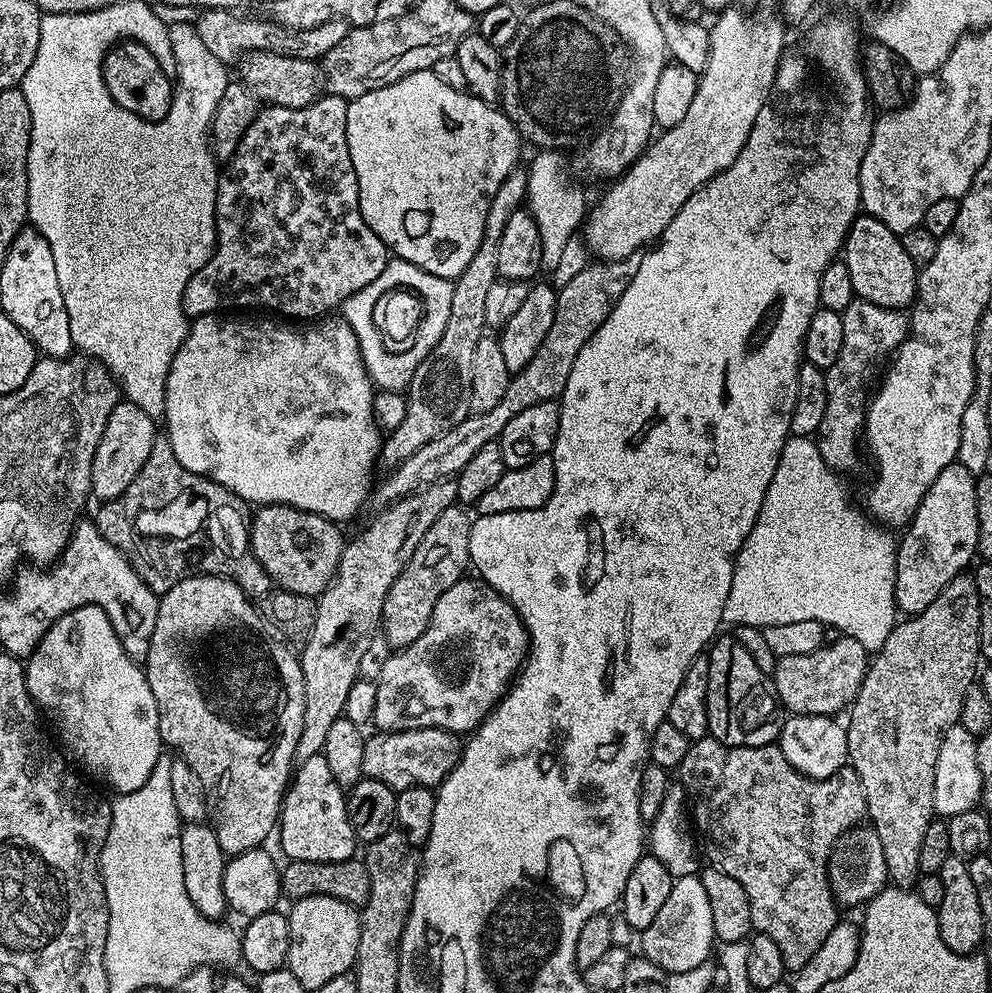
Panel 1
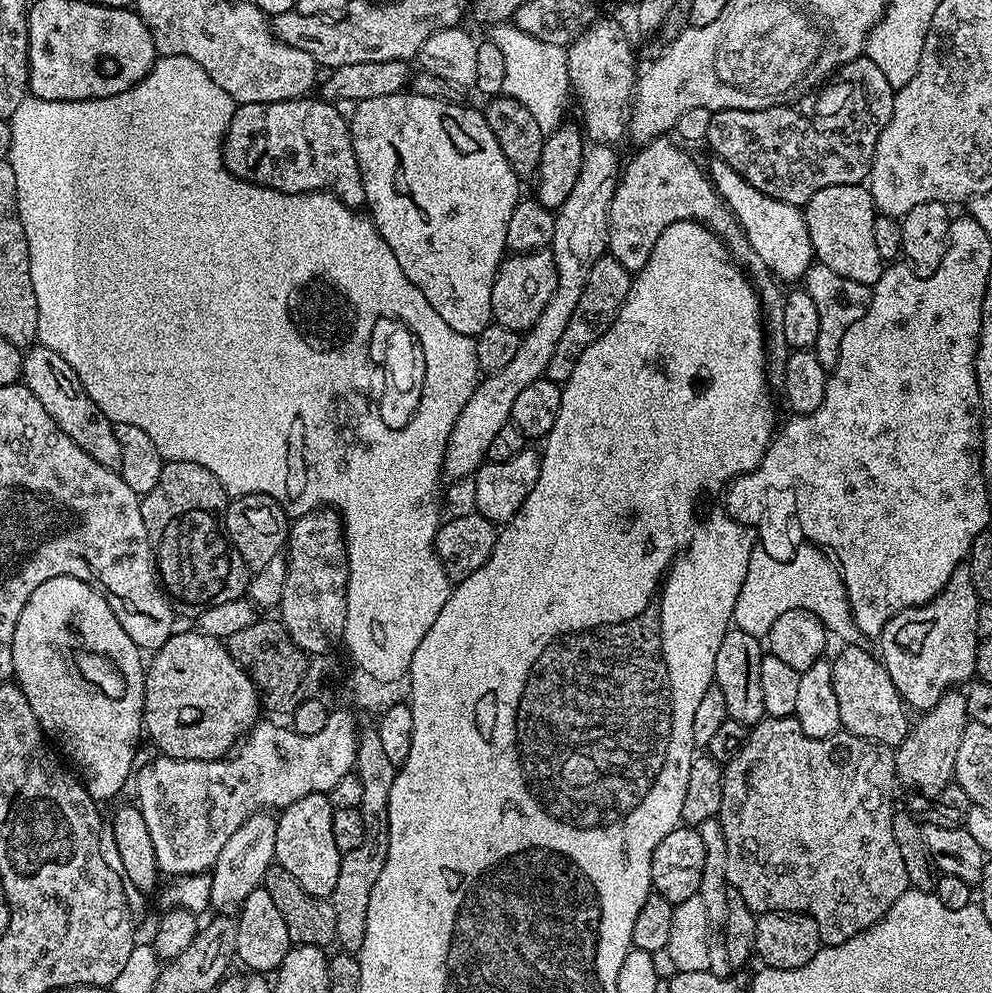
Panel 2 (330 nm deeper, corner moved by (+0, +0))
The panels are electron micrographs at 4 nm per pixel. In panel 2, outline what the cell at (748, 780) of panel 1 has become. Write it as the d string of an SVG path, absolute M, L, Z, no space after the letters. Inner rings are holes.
M765 716L749 731L746 746L742 746L742 754L738 754L738 758L731 760L724 768L722 806L718 819L726 838L726 878L730 887L742 894L746 906L754 913L786 910L804 912L814 918L820 943L824 946L841 944L854 938L854 934L874 926L910 886L906 878L906 865L902 863L902 853L898 851L898 842L894 842L892 833L892 787L897 787L897 784L896 754L885 744L863 740L843 730L826 738L810 738L810 734L802 730L795 716Z

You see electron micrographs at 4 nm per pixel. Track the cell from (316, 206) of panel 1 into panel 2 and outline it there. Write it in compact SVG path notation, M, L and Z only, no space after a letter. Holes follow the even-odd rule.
M323 98L242 104L224 131L225 170L240 180L282 192L327 190L353 210L365 207L366 190L352 145L352 129L335 103Z

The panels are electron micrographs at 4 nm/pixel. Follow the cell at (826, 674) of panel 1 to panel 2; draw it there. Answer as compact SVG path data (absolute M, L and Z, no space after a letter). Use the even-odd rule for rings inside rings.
M860 644L841 647L836 660L831 661L834 694L838 697L838 714L843 731L863 740L875 740L893 750L900 747L910 731L909 713L900 699L894 682L890 682L890 674L883 663L875 655L872 656Z

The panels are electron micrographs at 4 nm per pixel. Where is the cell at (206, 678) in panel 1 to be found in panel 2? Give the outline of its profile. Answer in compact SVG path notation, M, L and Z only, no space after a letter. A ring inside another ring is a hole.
M191 630L192 632L173 631L172 637L165 644L155 649L156 656L146 664L144 673L144 723L146 736L151 743L155 744L157 749L163 755L174 758L175 760L222 760L225 759L243 741L248 731L261 719L262 705L260 703L260 694L256 691L254 682L242 670L242 666L238 666L238 662L234 662L234 658L228 653L228 645L223 640L215 640L213 636L208 636L205 632L199 630Z

